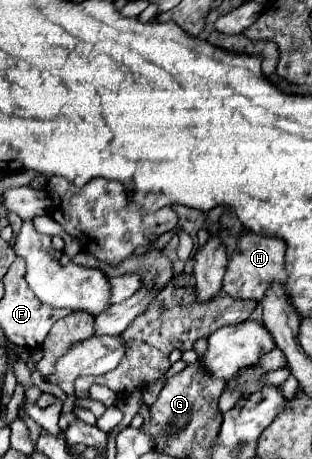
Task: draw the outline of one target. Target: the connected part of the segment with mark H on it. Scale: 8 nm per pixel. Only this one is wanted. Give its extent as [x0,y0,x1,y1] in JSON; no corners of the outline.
[223,233,285,301]

